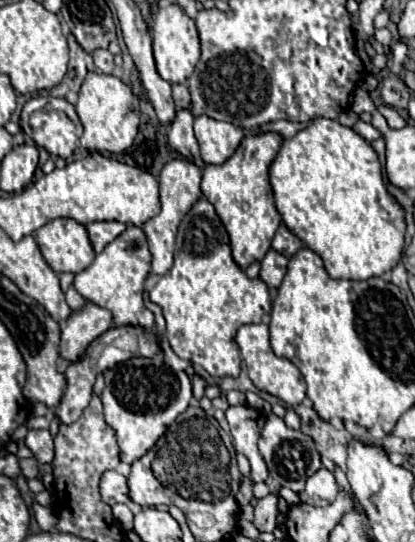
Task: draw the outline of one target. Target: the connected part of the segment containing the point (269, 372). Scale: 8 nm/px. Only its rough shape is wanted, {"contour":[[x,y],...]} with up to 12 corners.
{"contour":[[246,324],[236,342],[248,376],[288,406],[306,396],[300,370],[270,348],[266,324]]}

